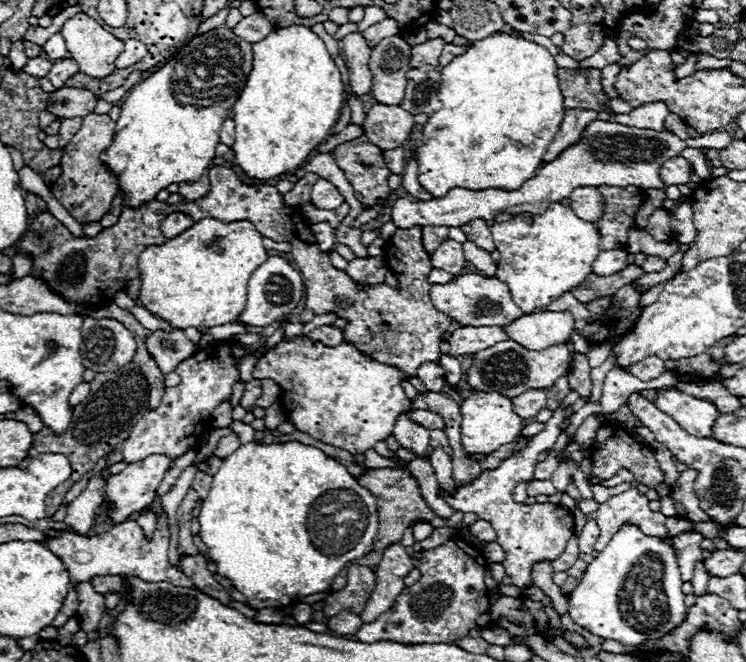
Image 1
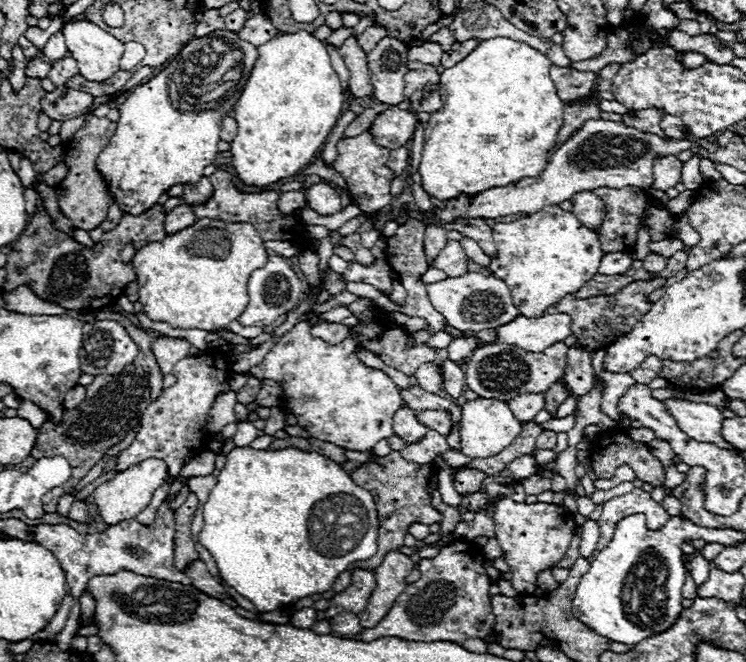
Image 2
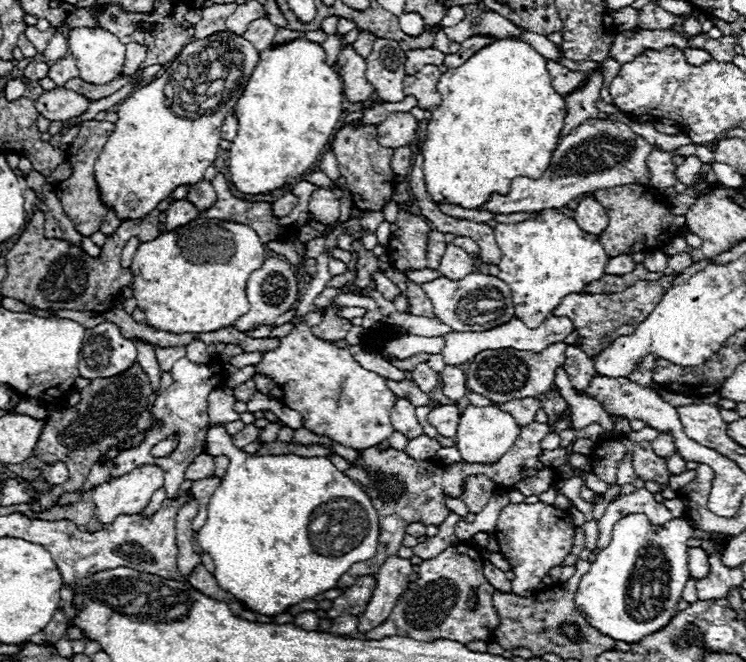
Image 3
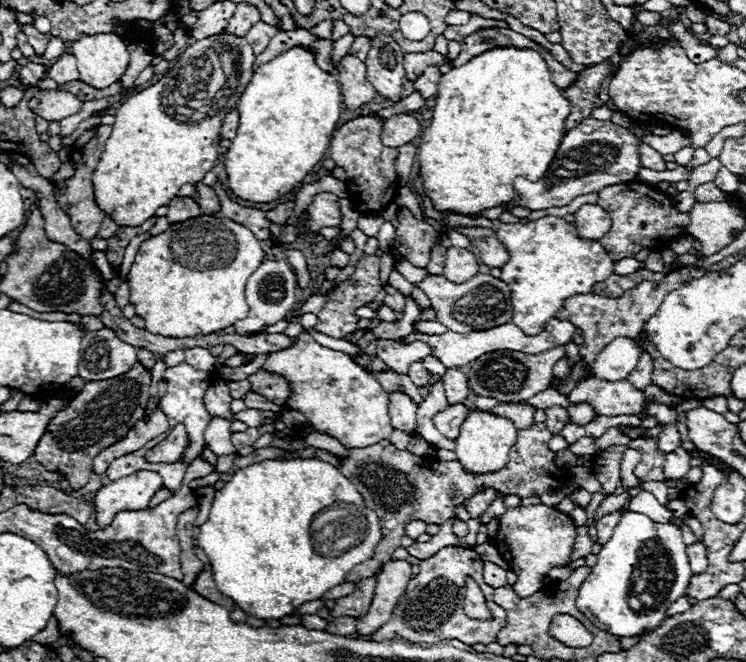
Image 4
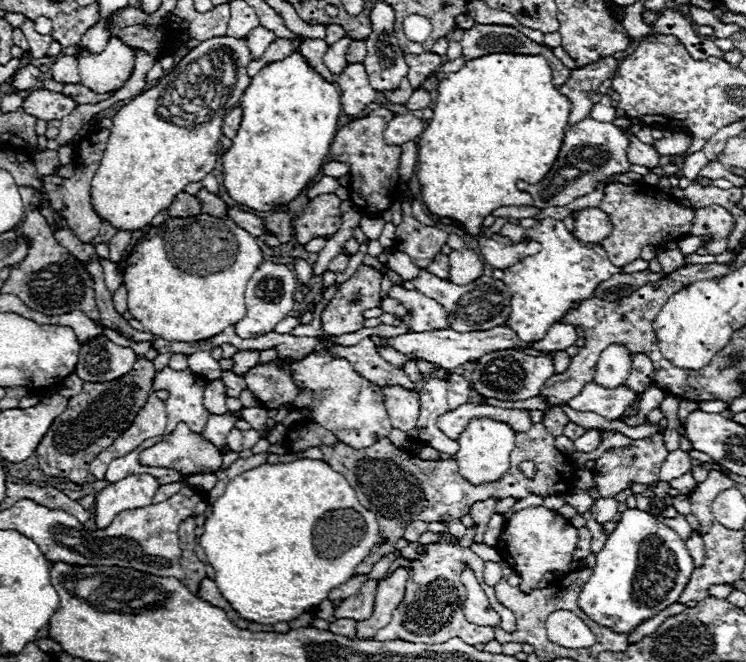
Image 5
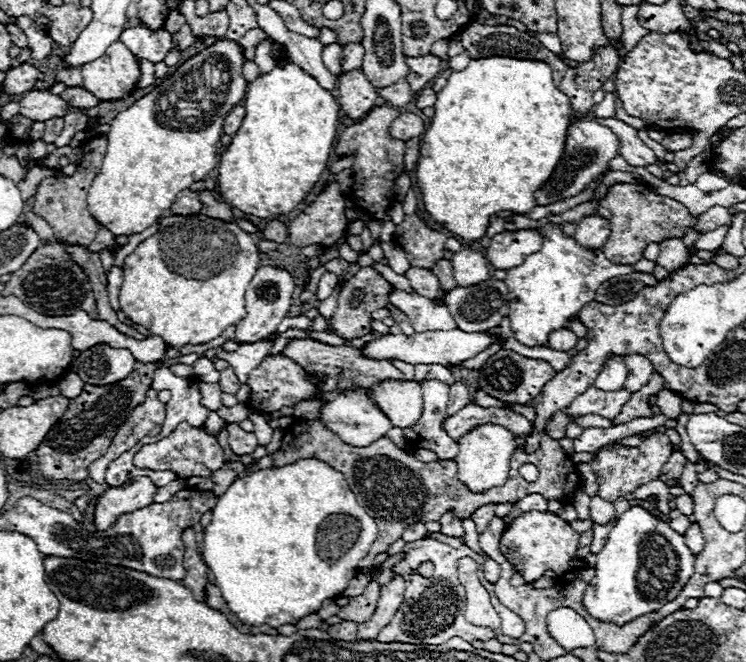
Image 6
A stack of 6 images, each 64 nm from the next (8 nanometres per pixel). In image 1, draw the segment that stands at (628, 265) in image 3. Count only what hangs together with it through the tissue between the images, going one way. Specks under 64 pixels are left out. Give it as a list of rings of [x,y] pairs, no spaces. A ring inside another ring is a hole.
[[[602,250],[594,264],[594,274],[610,276],[628,266],[628,252],[624,250]]]

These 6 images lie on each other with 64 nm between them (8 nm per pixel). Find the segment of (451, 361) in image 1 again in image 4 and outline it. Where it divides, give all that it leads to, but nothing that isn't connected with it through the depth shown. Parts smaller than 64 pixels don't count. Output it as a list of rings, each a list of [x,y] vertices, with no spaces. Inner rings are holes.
[[[448,368],[446,374],[442,376],[442,380],[444,380],[444,390],[446,390],[446,398],[448,398],[450,406],[462,404],[470,396],[468,378],[462,372],[458,372],[456,368]]]

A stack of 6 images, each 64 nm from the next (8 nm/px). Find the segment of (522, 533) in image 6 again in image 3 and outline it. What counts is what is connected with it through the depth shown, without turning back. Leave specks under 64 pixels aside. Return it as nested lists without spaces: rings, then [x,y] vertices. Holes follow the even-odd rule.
[[[544,502],[508,504],[500,512],[494,534],[500,546],[500,554],[508,560],[510,570],[514,572],[512,592],[528,598],[540,590],[540,582],[548,574],[548,570],[560,566],[570,554],[574,540],[574,524],[568,510],[560,510]]]

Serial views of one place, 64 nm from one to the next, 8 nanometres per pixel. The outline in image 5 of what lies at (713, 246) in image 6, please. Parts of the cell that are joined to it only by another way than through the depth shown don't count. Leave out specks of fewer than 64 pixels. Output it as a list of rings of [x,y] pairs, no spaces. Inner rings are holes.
[[[688,236],[688,238],[684,238],[682,242],[680,242],[680,250],[684,252],[684,254],[692,254],[692,252],[696,252],[698,248],[702,248],[706,242],[710,242],[712,238],[710,236]]]

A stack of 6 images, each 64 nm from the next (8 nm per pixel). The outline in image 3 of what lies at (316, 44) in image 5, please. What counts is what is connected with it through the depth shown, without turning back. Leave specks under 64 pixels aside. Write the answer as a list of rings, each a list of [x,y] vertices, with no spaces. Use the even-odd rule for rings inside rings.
[[[332,34],[332,36],[328,36],[324,42],[322,42],[322,48],[324,48],[324,52],[326,52],[326,64],[328,66],[334,66],[334,62],[336,62],[336,58],[338,58],[338,54],[340,54],[340,42],[342,42],[342,36],[336,36],[336,34]]]

